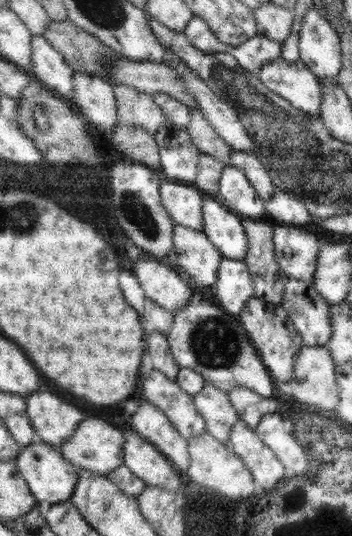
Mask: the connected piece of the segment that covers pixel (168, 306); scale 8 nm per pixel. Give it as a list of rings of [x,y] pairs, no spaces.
[[[138,260],[133,264],[133,272],[135,272],[135,277],[141,288],[143,288],[145,296],[167,311],[179,312],[193,298],[193,284],[185,283],[177,272],[164,266],[163,263],[159,263],[159,261]]]

